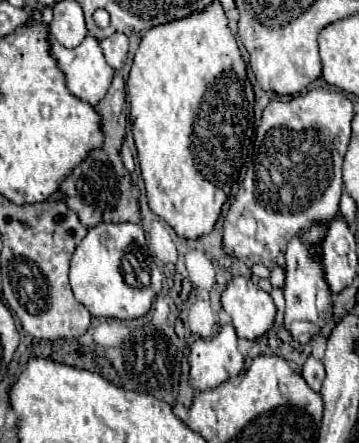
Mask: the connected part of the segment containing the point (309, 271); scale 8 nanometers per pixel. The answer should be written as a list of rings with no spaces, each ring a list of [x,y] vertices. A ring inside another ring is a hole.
[[[323,223],[313,225],[301,237],[293,237],[289,241],[287,251],[285,251],[285,261],[287,261],[285,263],[285,285],[283,285],[283,293],[285,293],[285,301],[287,301],[287,307],[285,307],[285,327],[289,329],[293,321],[305,321],[305,323],[309,323],[311,329],[307,333],[301,333],[297,337],[297,341],[301,341],[301,343],[307,343],[325,325],[325,319],[321,317],[321,313],[315,307],[315,297],[317,297],[317,291],[323,285],[327,285],[327,283],[323,279],[321,265],[317,263],[317,259],[313,259],[313,255],[317,253],[317,243],[323,237],[323,231],[325,231]]]

